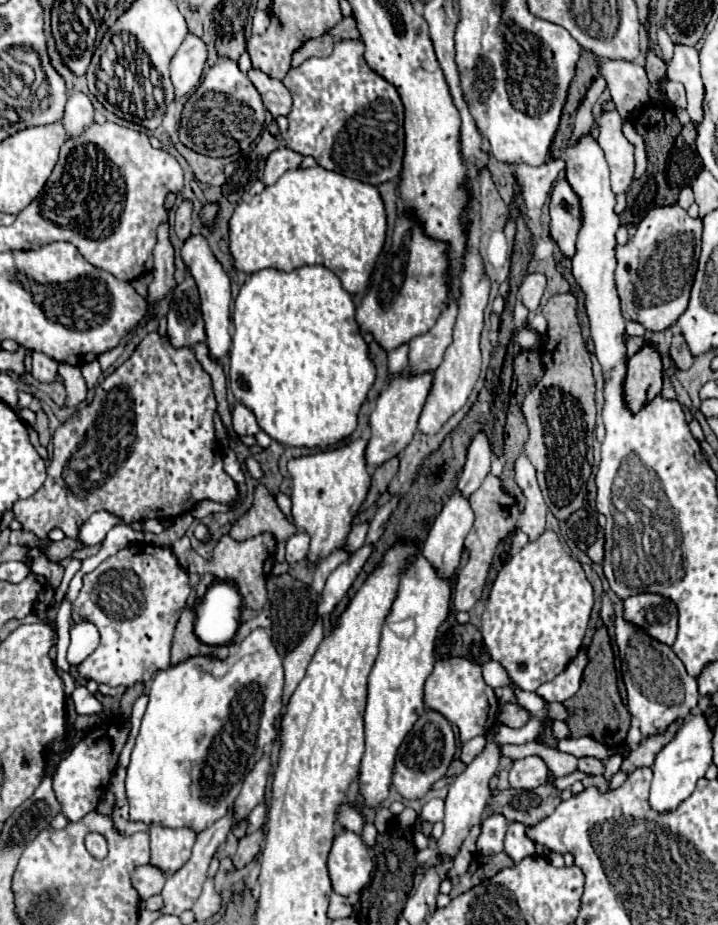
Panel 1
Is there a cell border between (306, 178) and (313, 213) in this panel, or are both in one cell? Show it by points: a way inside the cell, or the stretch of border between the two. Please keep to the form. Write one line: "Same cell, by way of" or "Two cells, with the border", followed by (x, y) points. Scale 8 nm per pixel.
Same cell, by way of (306, 196)

